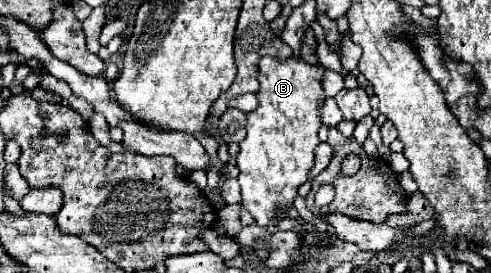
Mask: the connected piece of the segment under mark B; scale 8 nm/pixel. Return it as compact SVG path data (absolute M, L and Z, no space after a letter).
M261 57L257 69L259 69L259 77L257 77L259 105L251 113L247 113L247 125L245 125L247 137L239 145L241 151L237 155L237 167L241 171L237 181L241 185L243 207L255 217L257 225L267 225L275 217L279 205L291 205L295 201L299 185L307 181L307 173L313 167L315 147L319 145L317 131L321 127L319 107L325 101L325 93L321 87L321 77L325 69L321 65L309 65L299 57L289 57L285 61L277 61L273 57Z

